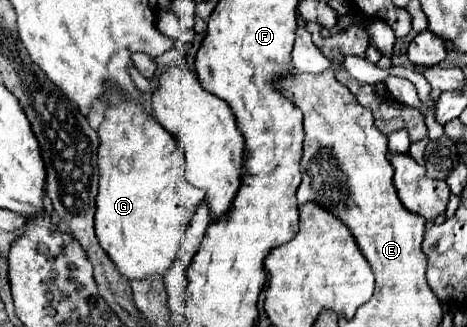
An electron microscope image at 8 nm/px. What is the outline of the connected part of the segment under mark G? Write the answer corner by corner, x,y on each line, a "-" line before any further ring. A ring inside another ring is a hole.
113,90
108,104
104,121
98,127
100,187
96,197
96,237
128,281
164,279
180,253
196,207
206,195
184,179
184,157
178,141
142,109
140,101
126,99

